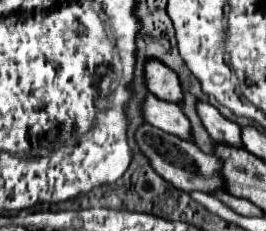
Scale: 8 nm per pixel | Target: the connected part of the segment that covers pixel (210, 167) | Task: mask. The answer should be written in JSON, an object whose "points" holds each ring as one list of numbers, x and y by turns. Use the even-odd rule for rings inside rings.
{"points":[[144,123,138,129,136,139,138,139,136,143,144,151,144,155,150,159,154,171,158,175,162,175,168,183,172,183,176,189,180,189,184,193,202,191,208,195,214,195,218,191,226,191,226,185,222,185,222,177,218,177,218,165,222,165,222,163,218,161,218,157,202,153,194,143,172,137,170,133,164,133,164,131,160,131,148,123]]}

